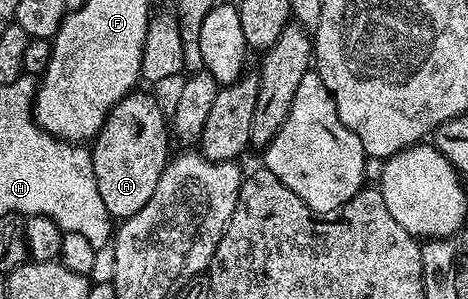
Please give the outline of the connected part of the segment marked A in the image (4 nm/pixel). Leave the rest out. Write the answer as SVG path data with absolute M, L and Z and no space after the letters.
M136 91L125 95L125 99L113 107L90 146L97 191L111 218L131 217L152 198L169 162L167 137L169 141L169 117L161 111L150 92Z

